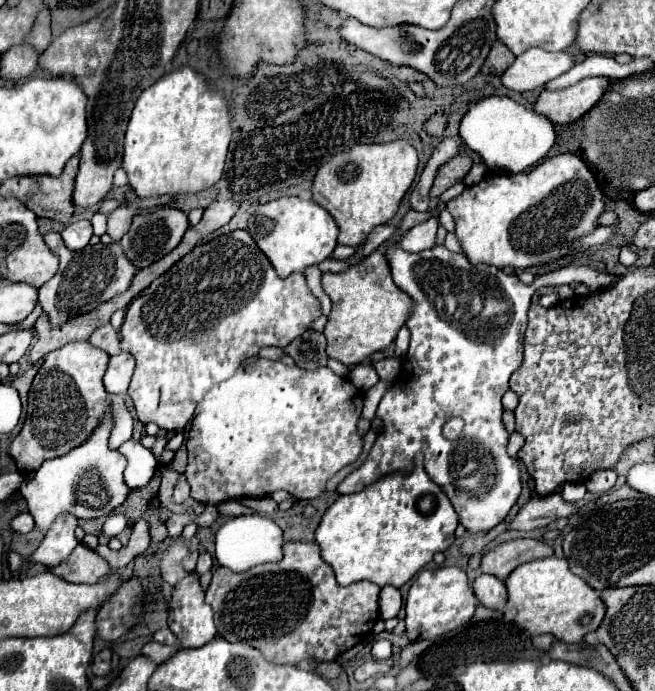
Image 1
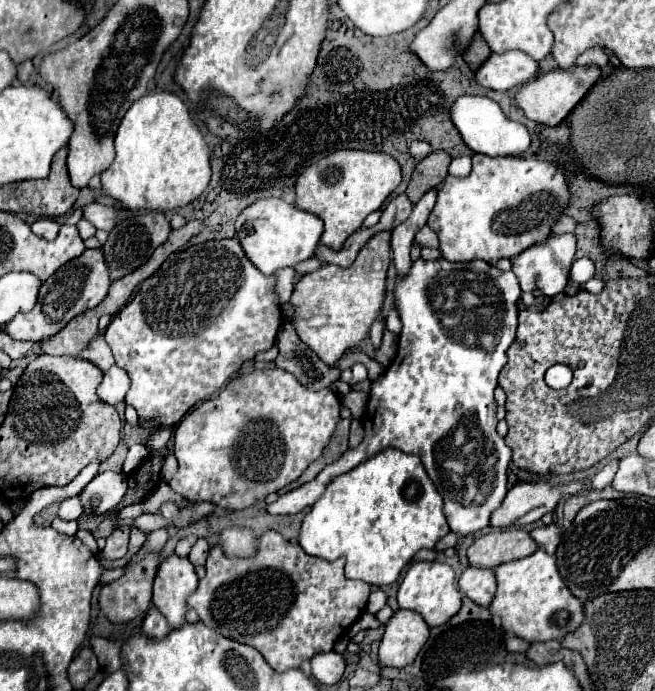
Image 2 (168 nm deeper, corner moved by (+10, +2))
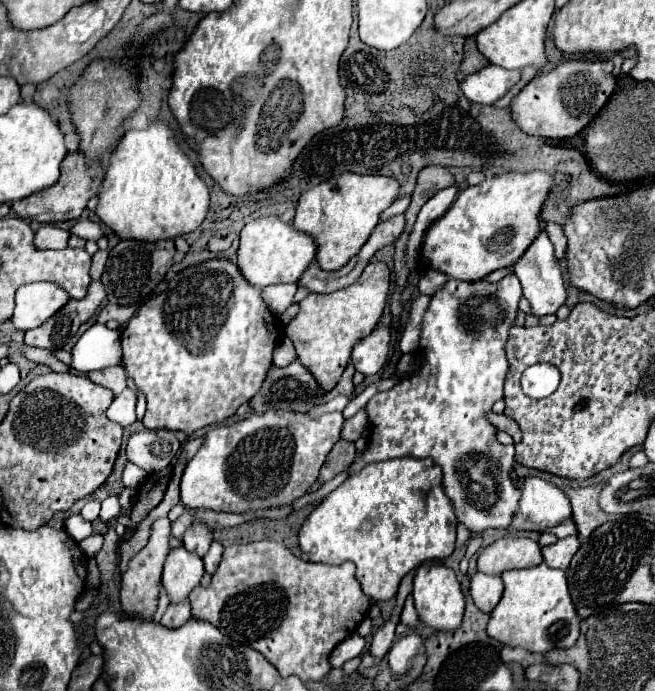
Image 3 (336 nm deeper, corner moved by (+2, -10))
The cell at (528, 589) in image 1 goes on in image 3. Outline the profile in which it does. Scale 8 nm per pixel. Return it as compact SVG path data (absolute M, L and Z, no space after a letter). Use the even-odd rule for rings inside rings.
M542 562L540 566L526 568L526 570L508 570L502 574L502 580L504 580L504 596L500 598L500 602L492 610L490 622L488 622L488 636L490 638L498 638L506 646L512 646L512 648L520 646L520 648L534 652L534 654L546 654L554 646L556 648L570 648L578 640L580 618L578 618L574 604L570 600L566 574L562 570L548 568L548 564Z

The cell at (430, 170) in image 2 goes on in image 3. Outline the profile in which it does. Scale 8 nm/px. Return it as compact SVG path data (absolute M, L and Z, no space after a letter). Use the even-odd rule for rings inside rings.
M426 166L418 172L418 182L416 182L416 188L412 194L412 202L404 212L404 218L406 218L404 234L410 234L410 230L416 222L416 216L418 216L420 208L428 202L428 198L432 198L438 190L442 190L450 184L454 184L454 176L444 166Z

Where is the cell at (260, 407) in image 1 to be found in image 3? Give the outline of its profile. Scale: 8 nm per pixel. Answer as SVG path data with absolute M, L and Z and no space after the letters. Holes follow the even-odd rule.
M268 410L264 414L250 414L246 420L240 420L236 424L230 424L230 426L214 426L208 430L206 434L206 440L204 440L204 446L198 450L198 454L188 462L184 474L182 474L182 482L180 482L180 502L186 506L186 508L192 508L192 510L214 510L214 512L248 512L248 510L258 510L258 508L272 508L272 506L284 506L284 504L290 504L294 502L296 498L304 496L304 492L310 488L310 484L318 478L318 472L320 472L320 466L324 464L328 452L332 450L334 442L340 440L340 430L342 430L342 424L344 424L344 418L342 418L342 412L332 412L332 414L324 414L320 418L310 418L308 414L296 414L296 412L284 412L284 410Z

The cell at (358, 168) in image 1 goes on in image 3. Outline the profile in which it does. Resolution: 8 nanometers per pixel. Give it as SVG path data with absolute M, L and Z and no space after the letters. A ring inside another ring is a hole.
M344 172L300 194L292 226L294 230L300 230L314 238L318 246L316 264L322 270L338 270L364 246L364 242L380 222L382 210L386 210L398 198L398 190L400 186L394 178Z

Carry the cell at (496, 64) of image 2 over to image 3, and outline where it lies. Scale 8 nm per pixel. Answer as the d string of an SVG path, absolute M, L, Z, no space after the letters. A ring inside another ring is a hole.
M486 66L480 72L466 76L460 82L464 96L478 104L494 104L520 80L520 70L504 70L500 66Z

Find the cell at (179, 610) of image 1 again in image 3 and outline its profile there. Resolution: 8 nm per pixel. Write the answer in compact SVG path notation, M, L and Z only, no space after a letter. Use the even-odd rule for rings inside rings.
M184 546L170 550L162 576L170 602L184 600L200 584L202 574L204 574L204 564L198 554L188 552Z

